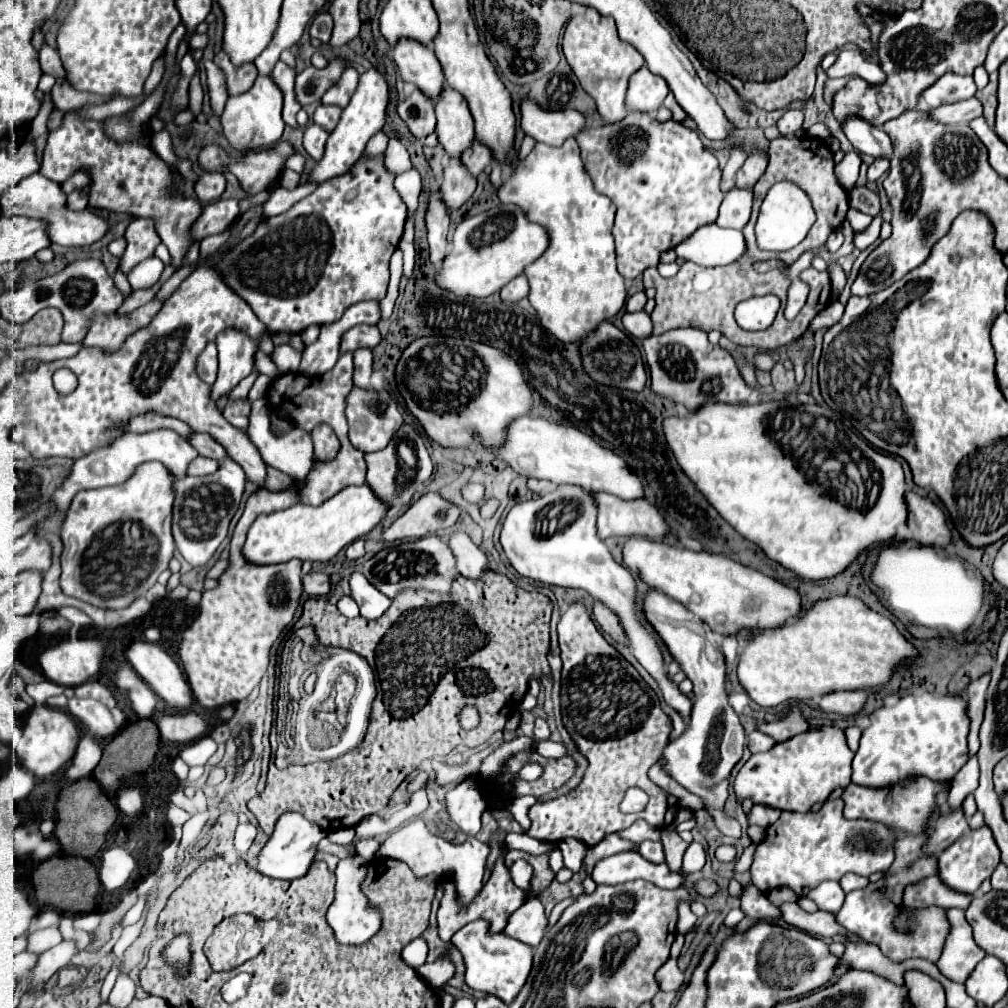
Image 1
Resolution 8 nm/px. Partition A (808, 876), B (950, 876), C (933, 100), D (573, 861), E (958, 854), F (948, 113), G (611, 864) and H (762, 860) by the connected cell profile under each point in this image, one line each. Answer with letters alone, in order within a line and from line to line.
A H
B E
C
D
F
G

